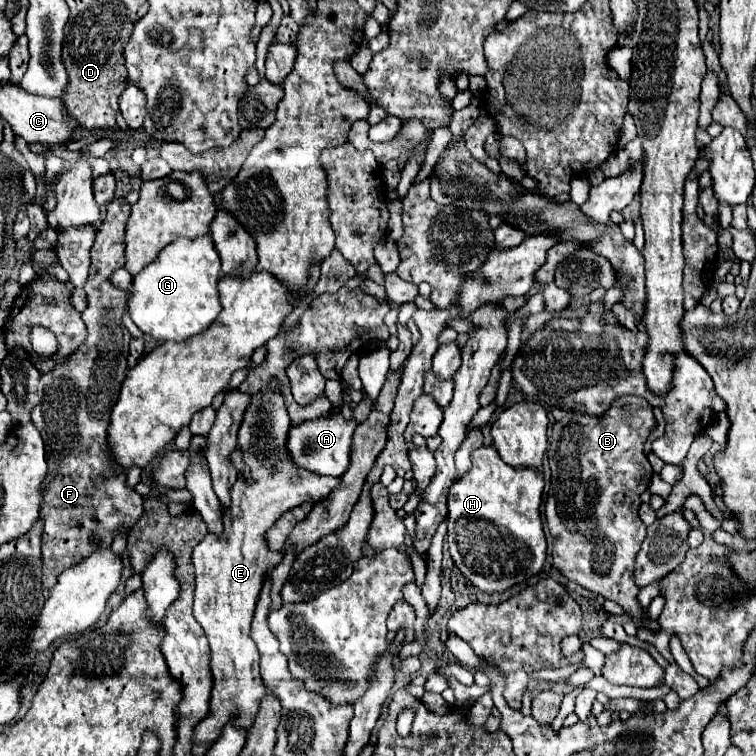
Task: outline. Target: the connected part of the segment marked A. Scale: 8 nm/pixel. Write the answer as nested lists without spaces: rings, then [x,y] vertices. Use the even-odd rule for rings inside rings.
[[[342,416],[334,418],[316,418],[302,422],[294,426],[288,434],[288,452],[292,460],[310,472],[316,474],[330,474],[330,476],[340,476],[348,468],[348,456],[350,456],[350,442],[352,442],[352,432],[356,428],[356,420],[344,420]]]

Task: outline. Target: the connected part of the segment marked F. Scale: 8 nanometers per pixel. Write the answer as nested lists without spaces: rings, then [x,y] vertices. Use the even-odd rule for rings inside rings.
[[[114,198],[114,200],[108,204],[108,214],[106,214],[106,218],[104,218],[104,222],[102,222],[102,226],[100,226],[100,230],[98,230],[98,234],[96,234],[96,240],[94,240],[92,250],[90,250],[90,252],[92,252],[92,266],[90,266],[88,280],[86,280],[86,284],[84,284],[86,302],[88,302],[86,310],[82,312],[82,320],[84,320],[84,324],[86,324],[86,328],[88,328],[86,342],[84,342],[76,352],[72,352],[62,364],[54,366],[54,368],[52,368],[50,372],[46,372],[46,374],[40,374],[38,392],[42,394],[42,400],[40,400],[40,404],[34,406],[34,410],[32,410],[32,422],[34,422],[36,428],[40,430],[40,436],[42,436],[44,446],[46,446],[46,462],[48,462],[48,474],[46,474],[46,478],[44,478],[44,482],[42,482],[42,504],[40,504],[40,518],[42,518],[42,522],[44,522],[44,530],[42,530],[42,566],[60,566],[60,572],[62,572],[62,566],[64,566],[64,568],[66,568],[66,566],[74,566],[74,564],[78,564],[84,556],[92,554],[96,548],[104,546],[106,542],[112,542],[112,536],[114,536],[116,532],[120,532],[120,530],[126,528],[126,526],[134,526],[134,522],[136,522],[138,516],[142,514],[142,502],[144,502],[144,498],[142,498],[138,492],[126,488],[126,476],[124,476],[124,474],[114,476],[114,478],[108,478],[108,480],[100,476],[100,474],[110,466],[110,456],[108,456],[108,448],[106,448],[106,426],[108,426],[108,420],[110,420],[110,410],[112,410],[112,406],[114,406],[116,400],[118,400],[118,392],[120,392],[122,380],[124,380],[126,370],[128,370],[126,358],[128,358],[130,332],[128,332],[126,326],[122,324],[122,312],[124,312],[124,306],[126,306],[126,292],[124,292],[124,290],[116,290],[114,286],[110,286],[110,284],[106,282],[108,276],[110,276],[114,270],[118,270],[118,268],[124,266],[124,226],[126,226],[128,214],[130,214],[130,206],[128,206],[128,202],[126,202],[124,198]],[[92,534],[102,534],[102,540],[100,540],[98,544],[94,544],[94,542],[90,540]]]

